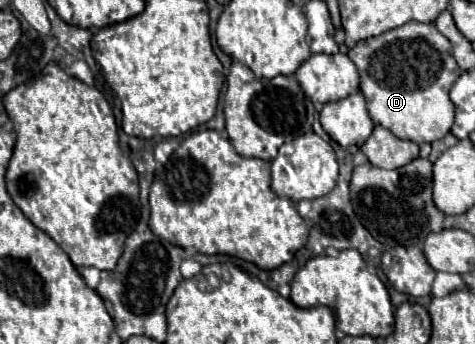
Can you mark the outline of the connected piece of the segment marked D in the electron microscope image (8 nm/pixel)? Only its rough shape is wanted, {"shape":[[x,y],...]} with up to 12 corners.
{"shape":[[409,21],[349,49],[375,125],[449,133],[459,77],[435,25]]}

